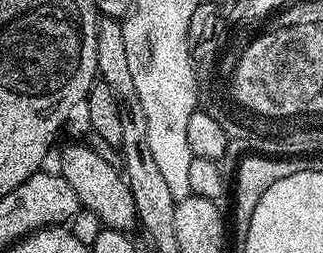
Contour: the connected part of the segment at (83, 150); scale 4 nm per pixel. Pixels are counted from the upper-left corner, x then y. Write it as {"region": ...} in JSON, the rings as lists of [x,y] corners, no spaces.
{"region":[[[85,141],[64,147],[56,170],[75,190],[79,203],[85,209],[96,212],[96,216],[100,216],[105,229],[130,232],[138,226],[136,200],[132,200],[130,185],[126,183],[123,171],[118,166],[108,164],[108,160],[100,160],[98,153]]]}

